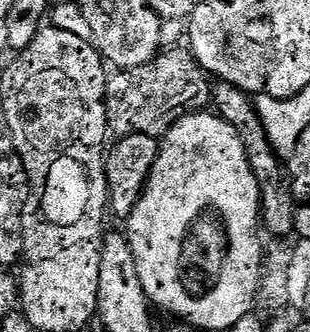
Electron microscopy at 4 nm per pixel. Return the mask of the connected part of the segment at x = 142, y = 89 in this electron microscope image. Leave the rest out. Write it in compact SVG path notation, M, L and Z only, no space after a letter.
M176 47L173 51L161 50L141 67L117 70L109 78L106 102L111 134L116 134L116 137L136 134L160 137L189 110L188 102L196 87L203 85L205 76L191 50L181 47Z

